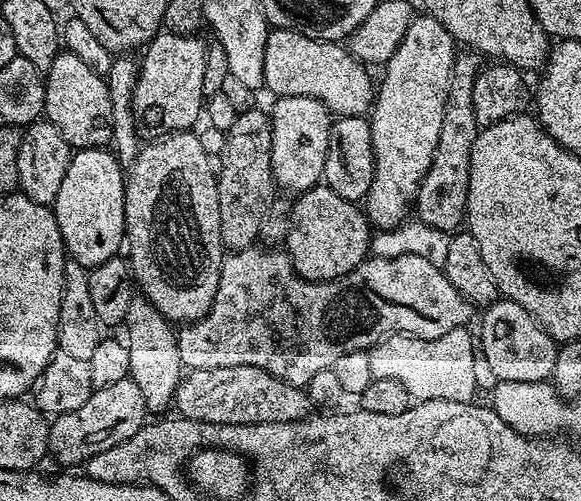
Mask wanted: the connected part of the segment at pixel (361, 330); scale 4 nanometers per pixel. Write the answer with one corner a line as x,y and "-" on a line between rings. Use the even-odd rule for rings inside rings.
261,247
246,248
242,252
231,252
223,259
220,282
216,290
216,298
208,310
206,316
201,316
199,320
193,321
177,329
178,345
180,346
180,358
187,369
195,368
215,368
216,366
256,366
276,378
280,378
289,384
306,386
309,380
315,377
316,372
325,368
333,368
334,363
344,354
352,354
353,351
365,352
374,345
386,339
387,336
401,334
403,336
415,336
417,340
435,340
448,330
453,328
467,327
470,320
471,301
452,282
448,282
445,272
439,265
428,262
428,258
419,256
397,256
396,258
380,258
374,256
363,260
356,270
344,274
339,280
306,280
294,271
294,263
289,255
282,250
263,250

